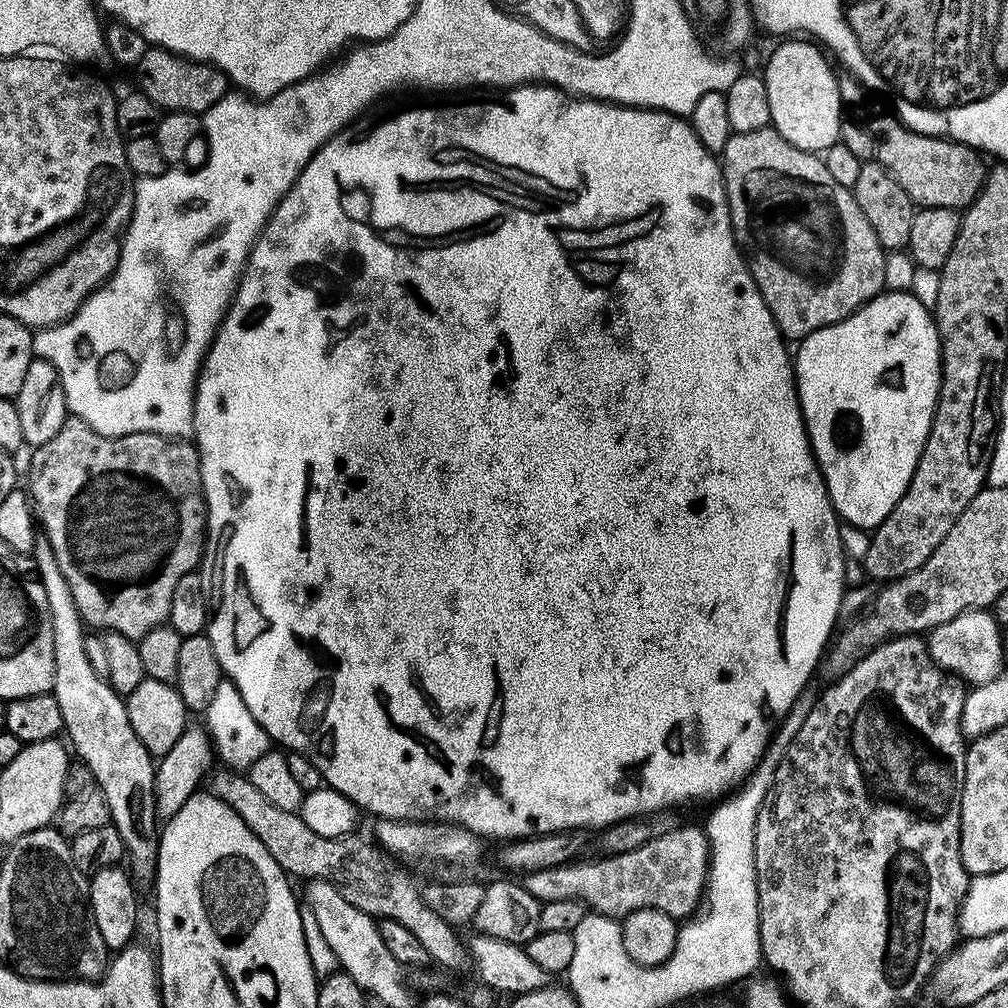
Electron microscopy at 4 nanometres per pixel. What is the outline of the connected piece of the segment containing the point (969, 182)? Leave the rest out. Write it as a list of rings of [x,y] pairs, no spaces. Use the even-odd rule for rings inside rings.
[[[892,114],[885,120],[871,121],[870,127],[876,137],[876,160],[906,190],[913,204],[920,208],[963,210],[974,203],[986,175],[985,157],[977,149],[943,136],[916,132]]]

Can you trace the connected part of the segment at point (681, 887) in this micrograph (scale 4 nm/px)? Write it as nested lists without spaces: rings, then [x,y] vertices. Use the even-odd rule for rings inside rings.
[[[679,826],[670,830],[668,834],[646,842],[636,850],[630,850],[629,853],[595,859],[588,860],[585,864],[573,862],[563,864],[560,868],[546,868],[541,872],[527,873],[523,877],[522,885],[534,898],[543,903],[581,899],[593,913],[613,918],[623,918],[634,910],[643,908],[657,908],[677,918],[688,918],[701,907],[708,883],[709,842],[699,827],[696,829]]]

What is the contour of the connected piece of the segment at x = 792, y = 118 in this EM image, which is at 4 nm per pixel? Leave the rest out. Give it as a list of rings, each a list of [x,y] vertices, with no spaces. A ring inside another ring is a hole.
[[[811,39],[785,40],[788,41],[769,54],[768,69],[762,72],[770,102],[770,124],[786,142],[798,146],[798,150],[822,154],[840,138],[840,82],[828,65],[829,57]]]

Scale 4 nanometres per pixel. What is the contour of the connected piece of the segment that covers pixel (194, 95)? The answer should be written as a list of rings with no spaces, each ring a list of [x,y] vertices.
[[[149,46],[146,54],[134,65],[139,91],[150,98],[161,110],[202,114],[214,106],[229,91],[230,81],[219,68],[177,56],[164,48]]]

